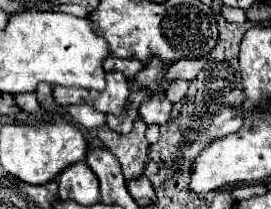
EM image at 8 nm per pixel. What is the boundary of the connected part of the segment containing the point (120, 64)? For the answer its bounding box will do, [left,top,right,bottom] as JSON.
[104,56,144,80]

